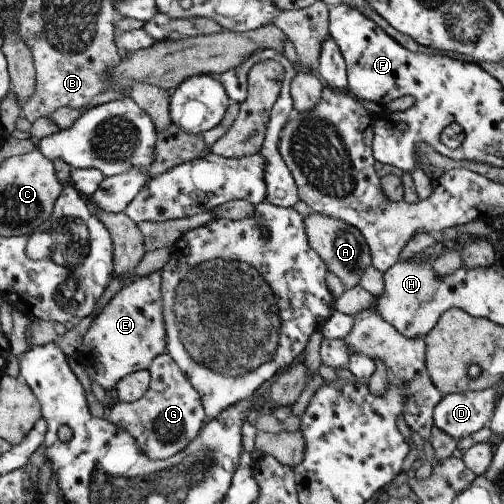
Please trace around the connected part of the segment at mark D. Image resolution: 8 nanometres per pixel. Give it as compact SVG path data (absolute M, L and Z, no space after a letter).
M498 385L466 393L443 396L433 411L433 424L455 440L460 440L484 428L498 399Z

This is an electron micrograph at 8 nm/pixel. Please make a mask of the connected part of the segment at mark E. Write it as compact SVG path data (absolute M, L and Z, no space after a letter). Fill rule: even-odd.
M160 271L132 277L97 314L90 329L84 334L82 348L76 357L86 368L90 380L97 382L105 392L115 389L124 376L150 367L156 356L167 353L160 282Z

